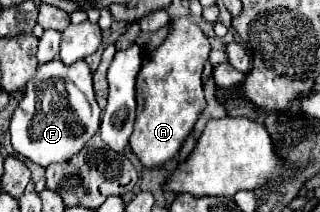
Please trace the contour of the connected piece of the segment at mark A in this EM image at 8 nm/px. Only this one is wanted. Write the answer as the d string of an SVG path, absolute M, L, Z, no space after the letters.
M178 19L170 25L172 31L166 41L144 57L136 81L138 117L130 137L130 147L146 169L158 169L174 159L206 107L202 93L202 69L208 61L210 43L190 19Z

